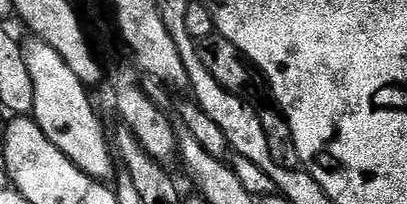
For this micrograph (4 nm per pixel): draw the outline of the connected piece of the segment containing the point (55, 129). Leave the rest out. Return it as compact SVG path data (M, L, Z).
M32 38L29 44L23 45L24 57L26 58L26 70L30 70L30 82L34 82L34 106L30 116L41 128L42 133L50 140L78 168L91 179L108 182L116 175L117 165L114 163L114 152L110 147L110 140L104 137L104 128L100 125L100 120L96 117L96 112L92 109L92 100L89 89L84 87L82 82L78 82L74 70L62 62L62 58L46 42Z

